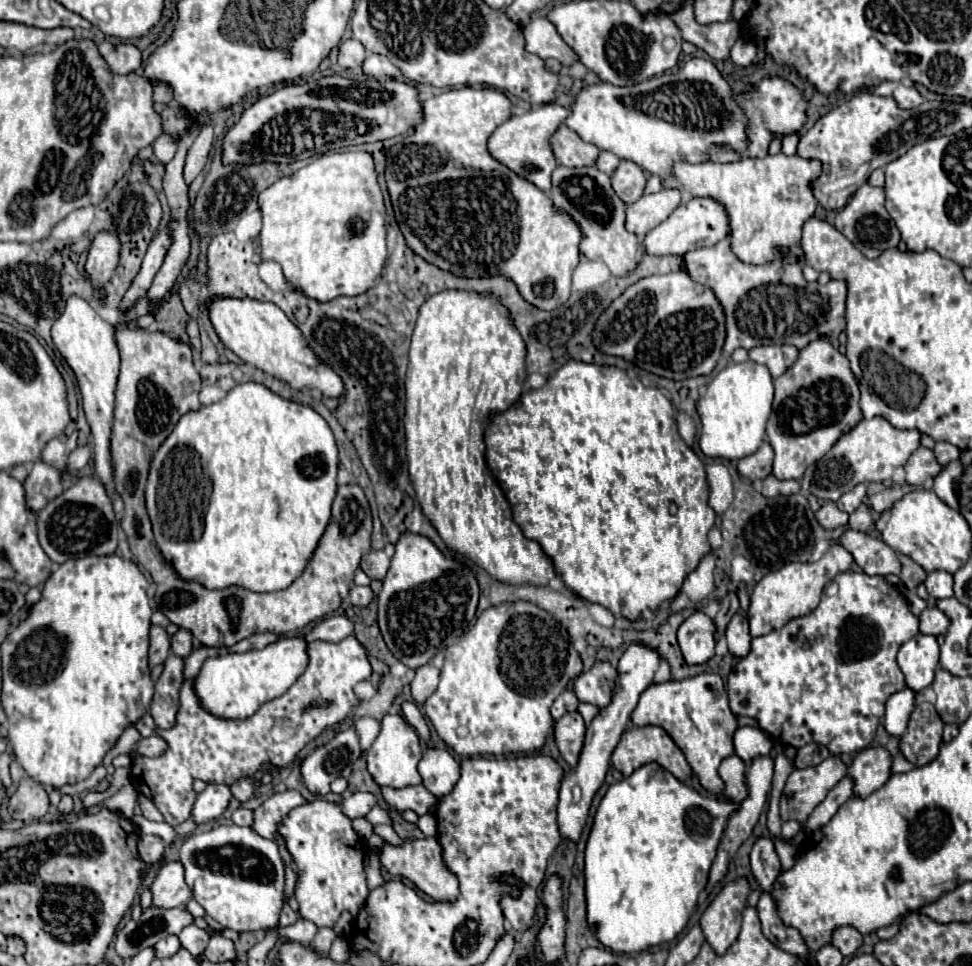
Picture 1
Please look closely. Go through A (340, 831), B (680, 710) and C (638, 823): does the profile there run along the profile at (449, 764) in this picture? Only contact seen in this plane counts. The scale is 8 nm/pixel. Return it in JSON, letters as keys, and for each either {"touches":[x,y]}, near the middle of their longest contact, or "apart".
{"A":"apart","B":"apart","C":"apart"}

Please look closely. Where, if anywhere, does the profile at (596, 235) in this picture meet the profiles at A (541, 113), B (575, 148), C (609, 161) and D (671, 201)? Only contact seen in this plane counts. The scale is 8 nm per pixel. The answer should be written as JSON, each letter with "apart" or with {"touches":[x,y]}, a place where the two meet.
{"A":{"touches":[551,178]},"B":{"touches":[576,167]},"C":{"touches":[602,171]},"D":{"touches":[625,226]}}

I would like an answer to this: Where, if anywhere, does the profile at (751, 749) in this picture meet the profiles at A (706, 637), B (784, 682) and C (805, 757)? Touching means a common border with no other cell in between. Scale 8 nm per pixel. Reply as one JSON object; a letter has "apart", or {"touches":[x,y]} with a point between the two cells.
{"A":"apart","B":{"touches":[767,734]},"C":"apart"}

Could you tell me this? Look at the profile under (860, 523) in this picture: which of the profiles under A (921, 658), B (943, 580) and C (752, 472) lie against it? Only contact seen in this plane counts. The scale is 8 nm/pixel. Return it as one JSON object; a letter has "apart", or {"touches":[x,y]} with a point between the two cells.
{"A":"apart","B":"apart","C":"apart"}

